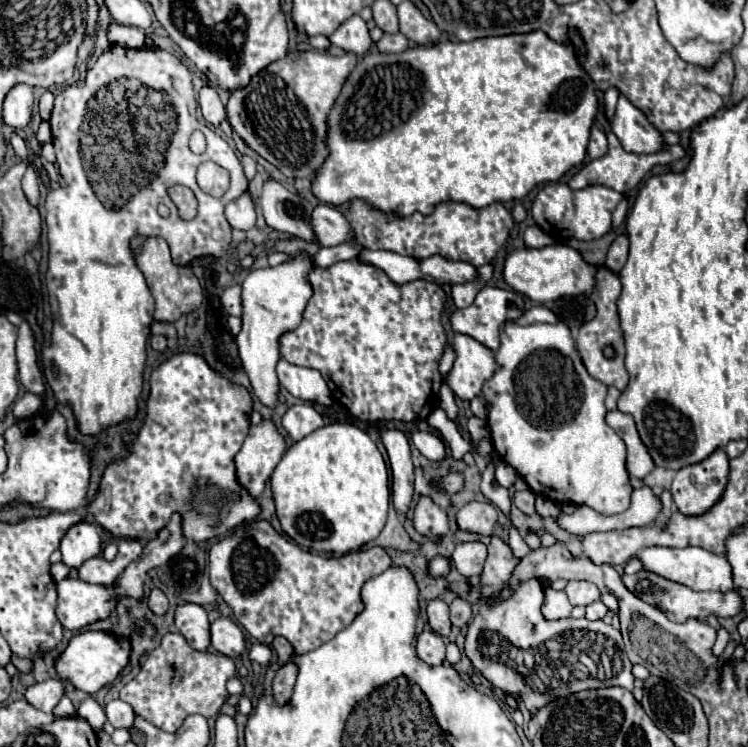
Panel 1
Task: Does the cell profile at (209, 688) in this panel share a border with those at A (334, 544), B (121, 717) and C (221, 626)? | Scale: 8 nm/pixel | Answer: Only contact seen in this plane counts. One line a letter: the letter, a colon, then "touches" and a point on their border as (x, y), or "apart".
A: apart
B: touches (130, 706)
C: touches (227, 656)

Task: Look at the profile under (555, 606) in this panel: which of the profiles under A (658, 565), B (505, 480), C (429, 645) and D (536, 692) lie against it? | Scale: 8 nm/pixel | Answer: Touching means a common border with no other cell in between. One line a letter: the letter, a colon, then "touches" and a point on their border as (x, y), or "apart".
A: apart
B: apart
C: apart
D: touches (547, 618)

